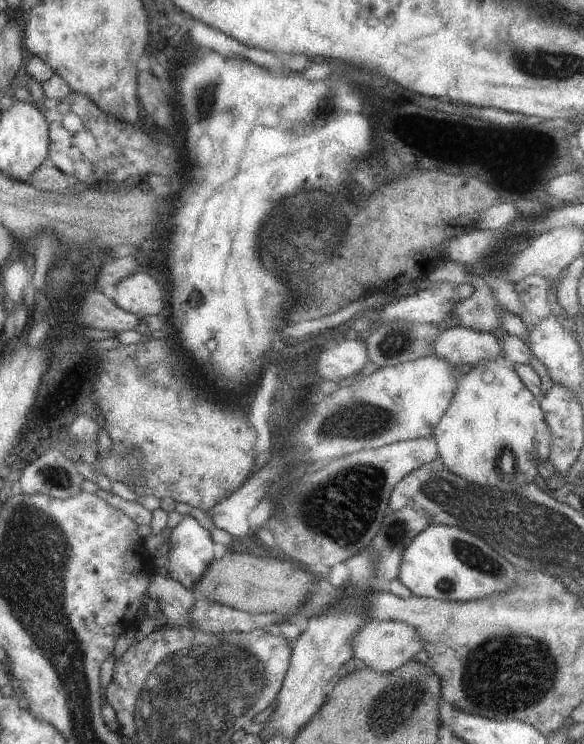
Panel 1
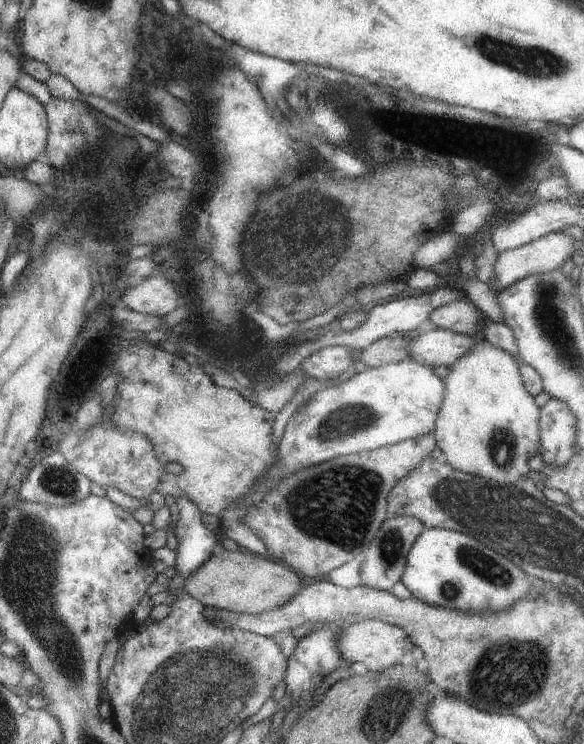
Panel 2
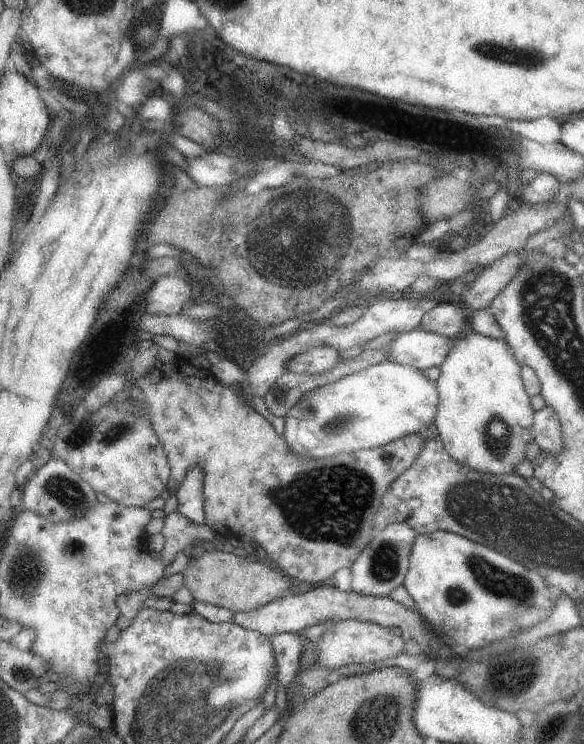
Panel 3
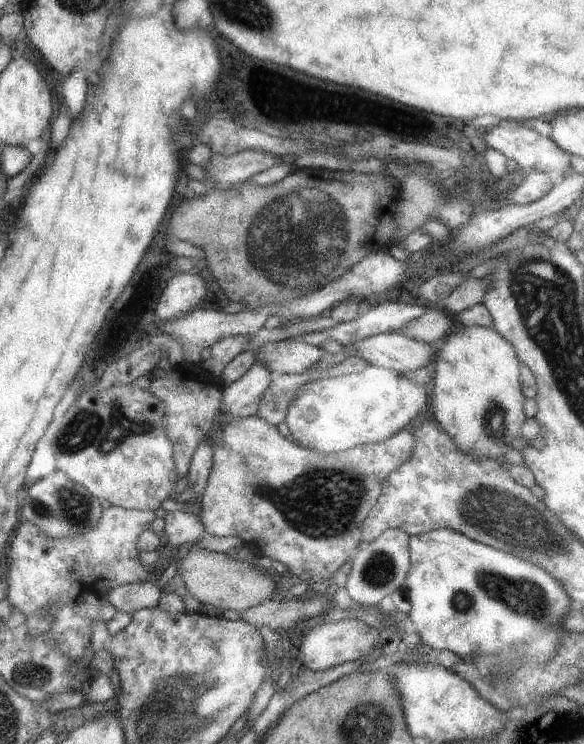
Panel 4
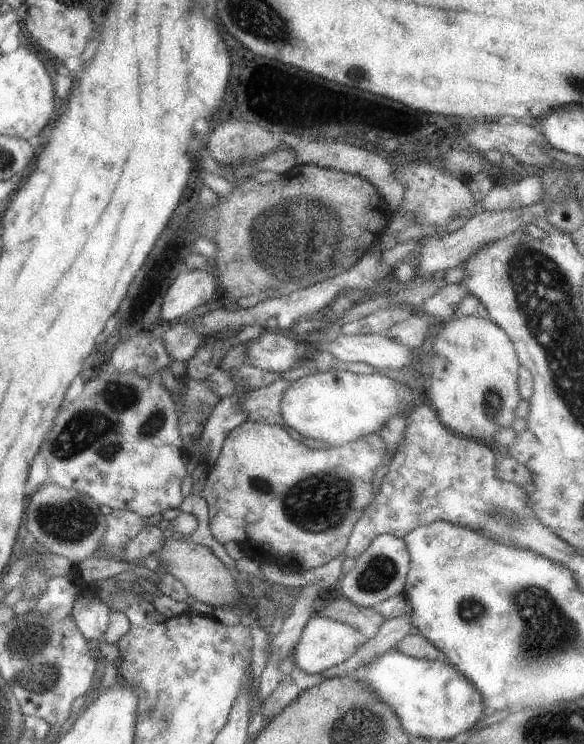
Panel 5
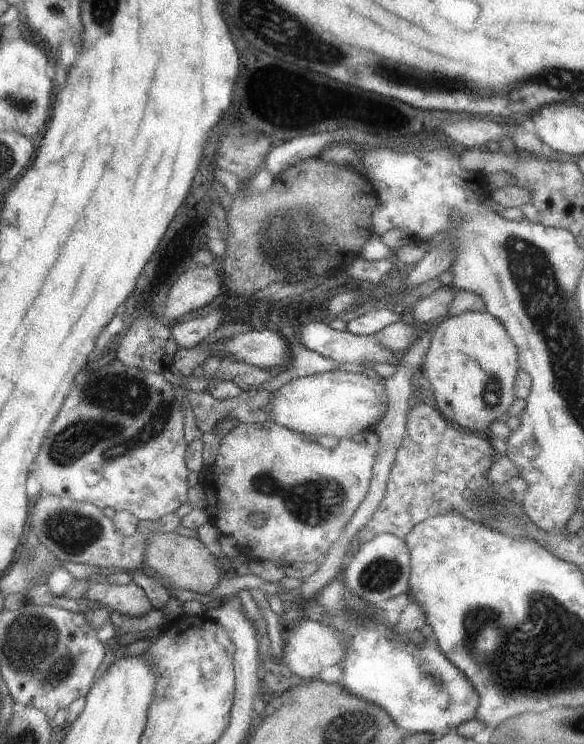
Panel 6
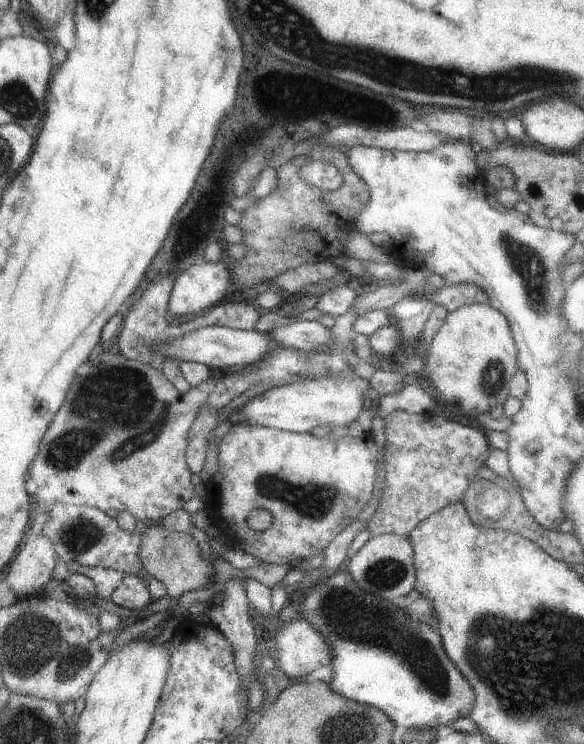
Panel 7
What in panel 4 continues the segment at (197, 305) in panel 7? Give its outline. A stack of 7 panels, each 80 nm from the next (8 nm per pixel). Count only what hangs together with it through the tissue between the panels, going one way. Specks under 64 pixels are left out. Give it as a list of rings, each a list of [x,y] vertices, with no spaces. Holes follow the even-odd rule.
[[[178,272],[168,278],[155,303],[153,314],[155,321],[175,319],[191,310],[204,299],[205,284],[199,276],[189,272]]]

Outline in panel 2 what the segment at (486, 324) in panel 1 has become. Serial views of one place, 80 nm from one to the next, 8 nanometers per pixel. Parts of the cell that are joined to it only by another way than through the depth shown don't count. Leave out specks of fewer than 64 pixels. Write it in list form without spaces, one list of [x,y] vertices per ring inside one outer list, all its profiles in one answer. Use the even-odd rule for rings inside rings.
[[[467,298],[435,308],[427,316],[427,320],[436,329],[451,330],[455,334],[467,335],[477,333],[480,320],[483,318],[485,315]]]

